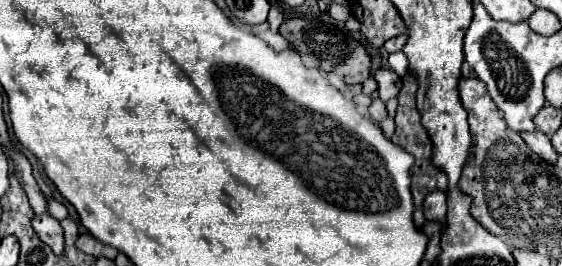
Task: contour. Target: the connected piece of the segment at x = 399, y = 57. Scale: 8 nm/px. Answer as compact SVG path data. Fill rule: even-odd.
M402 51L390 54L388 63L390 68L400 77L405 76L408 71L408 60Z

